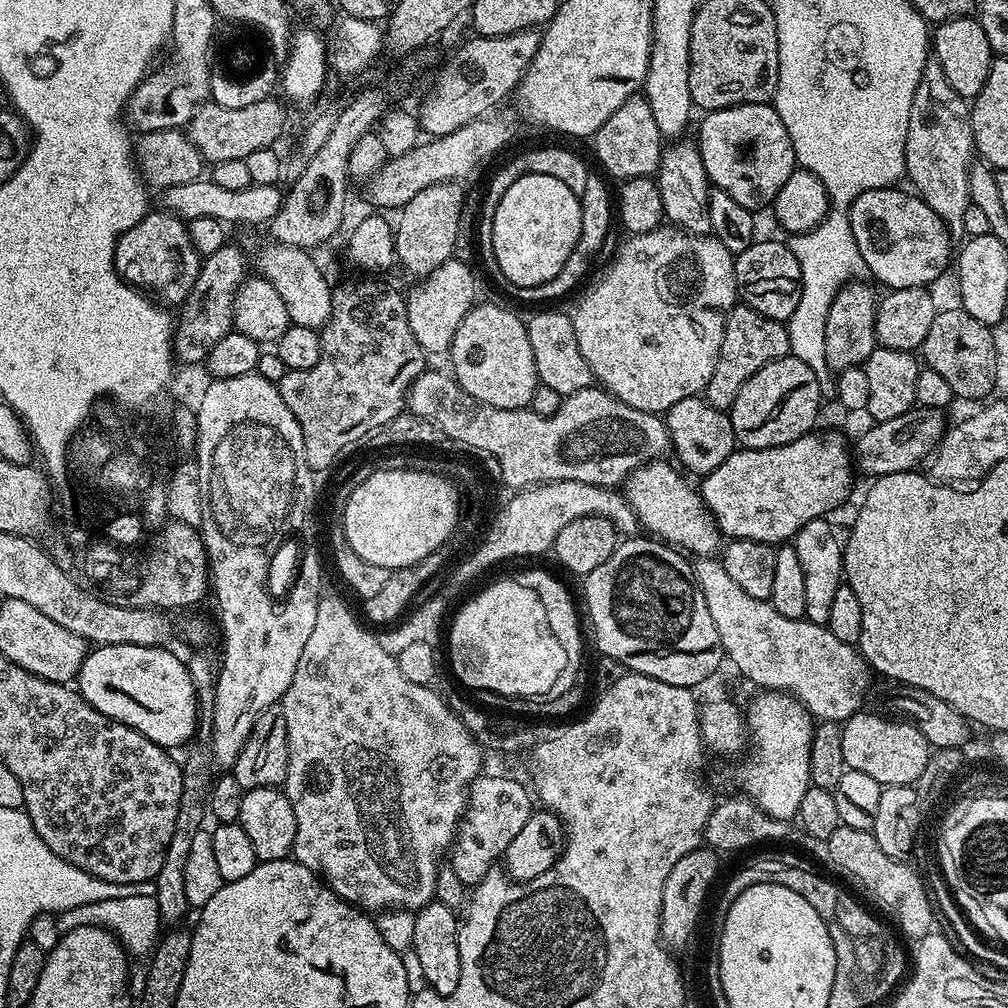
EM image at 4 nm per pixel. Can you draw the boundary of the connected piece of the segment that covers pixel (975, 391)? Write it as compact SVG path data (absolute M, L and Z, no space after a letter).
M959 306L937 311L930 331L926 333L926 342L918 349L923 363L940 375L950 385L953 397L964 400L980 400L991 397L992 383L996 380L996 340L992 337L993 329L987 324L978 322L978 318L970 318L970 314Z

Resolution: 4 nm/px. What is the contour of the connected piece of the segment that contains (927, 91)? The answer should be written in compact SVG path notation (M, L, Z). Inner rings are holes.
M929 59L928 65L922 70L922 78L918 78L918 90L914 90L914 102L910 102L910 122L908 123L908 137L906 138L906 158L904 170L906 180L917 196L920 196L934 210L934 214L947 226L953 237L964 236L962 217L966 215L968 198L968 171L974 163L974 145L972 142L972 110L969 101L950 86L942 66L938 66L936 59Z

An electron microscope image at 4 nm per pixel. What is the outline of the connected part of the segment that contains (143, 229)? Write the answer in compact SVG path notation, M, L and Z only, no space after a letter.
M159 211L150 212L134 227L122 233L116 244L116 270L125 284L153 288L157 296L155 299L161 305L180 306L199 276L202 257L192 245L189 227L173 213Z

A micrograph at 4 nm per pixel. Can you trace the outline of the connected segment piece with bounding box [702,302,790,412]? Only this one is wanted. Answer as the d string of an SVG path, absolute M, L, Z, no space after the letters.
M737 303L724 317L724 337L718 350L718 362L714 362L714 374L710 374L710 382L706 382L703 399L710 406L728 412L734 406L734 398L738 398L738 390L742 390L751 376L758 374L766 362L774 362L789 353L790 338L785 321L766 318L750 305Z

